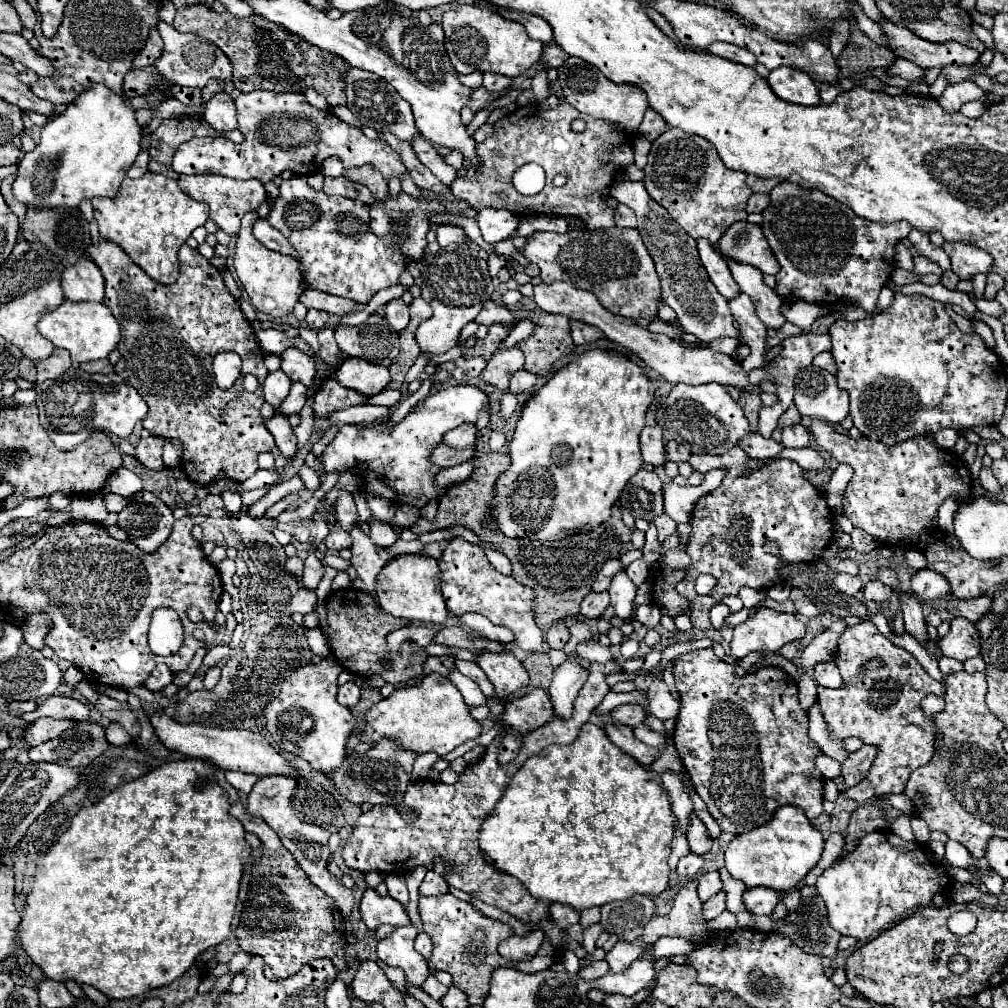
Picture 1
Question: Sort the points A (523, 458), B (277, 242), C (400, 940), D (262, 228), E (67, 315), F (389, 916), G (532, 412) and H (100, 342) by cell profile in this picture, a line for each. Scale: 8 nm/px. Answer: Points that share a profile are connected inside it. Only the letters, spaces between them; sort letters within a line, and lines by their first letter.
A G
B D
C
E H
F

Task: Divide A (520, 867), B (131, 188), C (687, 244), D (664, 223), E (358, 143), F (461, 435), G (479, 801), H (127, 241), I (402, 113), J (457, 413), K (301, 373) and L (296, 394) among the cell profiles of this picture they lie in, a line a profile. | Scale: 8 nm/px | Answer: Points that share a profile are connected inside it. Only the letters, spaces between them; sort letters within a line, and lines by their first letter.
A
B H
C D
E
F
G
I
J
K
L

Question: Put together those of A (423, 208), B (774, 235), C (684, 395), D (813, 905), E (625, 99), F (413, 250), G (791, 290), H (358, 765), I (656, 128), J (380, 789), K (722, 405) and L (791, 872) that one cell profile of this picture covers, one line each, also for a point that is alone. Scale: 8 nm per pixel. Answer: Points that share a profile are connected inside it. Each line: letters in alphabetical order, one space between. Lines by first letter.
A F
B G
C K
D
E
H J
I
L

